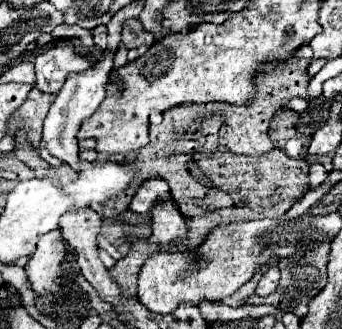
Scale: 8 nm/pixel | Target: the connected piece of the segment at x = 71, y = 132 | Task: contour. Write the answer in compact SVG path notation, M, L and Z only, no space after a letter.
M113 57L103 59L101 63L97 63L95 67L83 71L83 73L71 73L63 85L63 89L57 93L47 117L45 117L45 125L43 125L43 137L41 141L45 143L45 149L49 155L69 163L75 171L79 169L77 159L79 159L79 145L77 145L77 131L83 123L83 119L91 117L95 113L95 109L101 105L101 101L105 99L105 85L109 81L109 71L113 67Z

